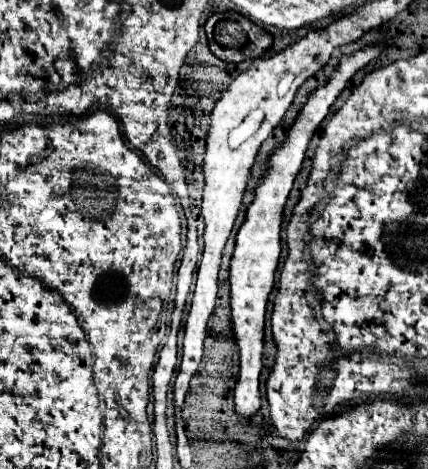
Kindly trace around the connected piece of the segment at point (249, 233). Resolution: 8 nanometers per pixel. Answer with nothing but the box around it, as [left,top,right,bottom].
[231,46,385,418]

